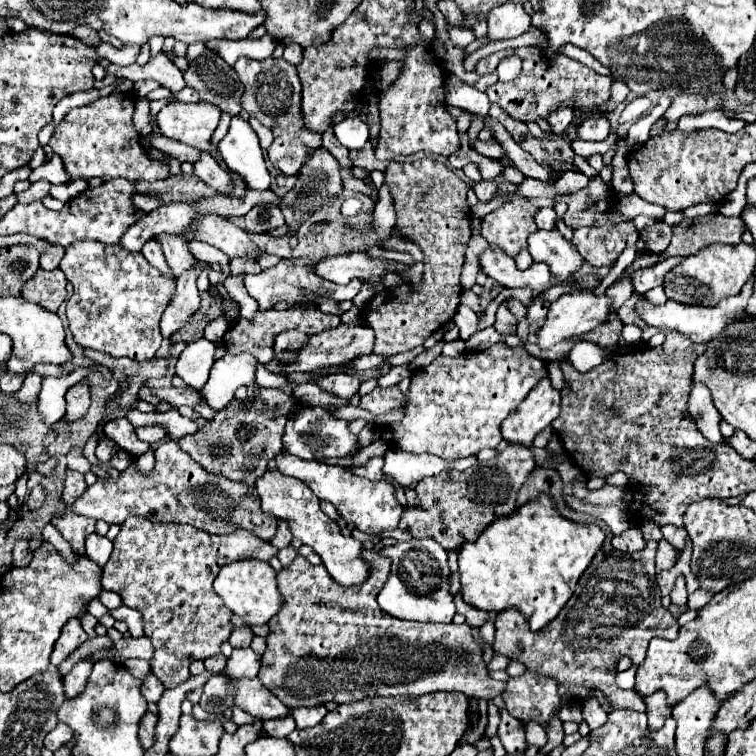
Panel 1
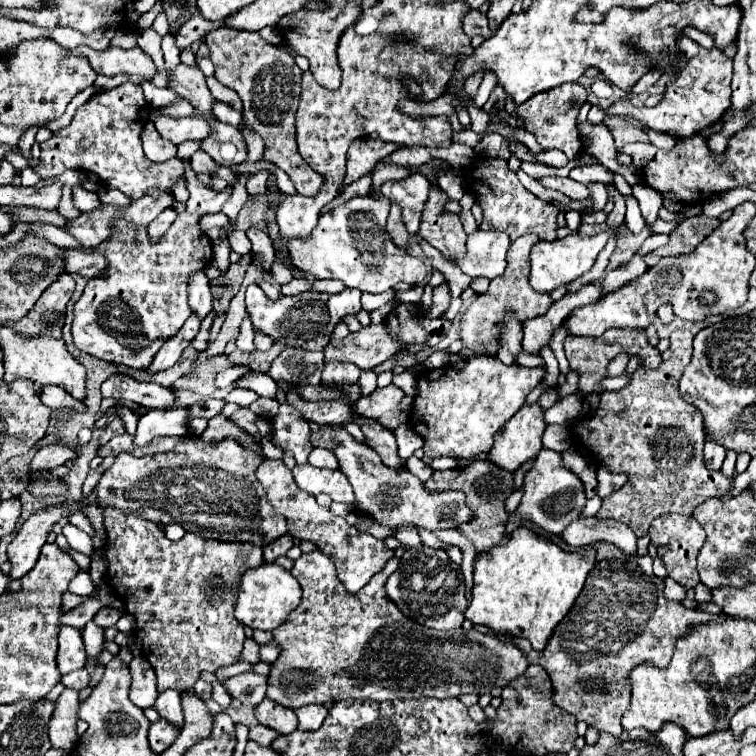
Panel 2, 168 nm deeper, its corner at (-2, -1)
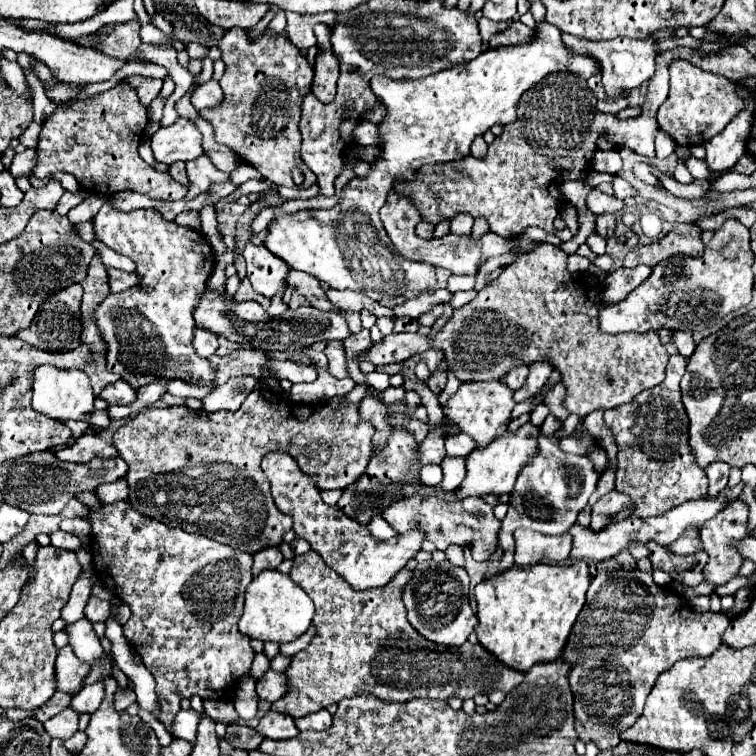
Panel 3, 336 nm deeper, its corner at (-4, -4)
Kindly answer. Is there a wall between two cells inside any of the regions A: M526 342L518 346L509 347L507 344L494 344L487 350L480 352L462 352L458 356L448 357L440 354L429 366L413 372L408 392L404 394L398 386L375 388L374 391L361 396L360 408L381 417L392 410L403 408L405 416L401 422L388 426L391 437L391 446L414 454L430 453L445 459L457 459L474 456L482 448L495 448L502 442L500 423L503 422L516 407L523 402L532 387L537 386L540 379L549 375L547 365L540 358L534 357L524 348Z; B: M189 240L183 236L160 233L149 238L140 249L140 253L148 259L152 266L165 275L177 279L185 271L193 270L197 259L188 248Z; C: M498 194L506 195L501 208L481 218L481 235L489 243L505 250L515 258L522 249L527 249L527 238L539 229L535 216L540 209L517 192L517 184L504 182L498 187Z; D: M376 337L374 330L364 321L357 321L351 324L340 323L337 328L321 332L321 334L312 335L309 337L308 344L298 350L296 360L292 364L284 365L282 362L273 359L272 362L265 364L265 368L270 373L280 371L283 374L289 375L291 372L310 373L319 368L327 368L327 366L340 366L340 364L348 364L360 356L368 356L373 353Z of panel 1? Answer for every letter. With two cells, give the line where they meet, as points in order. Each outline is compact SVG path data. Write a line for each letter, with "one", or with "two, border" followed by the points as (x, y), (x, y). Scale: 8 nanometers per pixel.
A: one
B: two, border (155, 236), (160, 244), (164, 261), (172, 275)
C: one
D: one

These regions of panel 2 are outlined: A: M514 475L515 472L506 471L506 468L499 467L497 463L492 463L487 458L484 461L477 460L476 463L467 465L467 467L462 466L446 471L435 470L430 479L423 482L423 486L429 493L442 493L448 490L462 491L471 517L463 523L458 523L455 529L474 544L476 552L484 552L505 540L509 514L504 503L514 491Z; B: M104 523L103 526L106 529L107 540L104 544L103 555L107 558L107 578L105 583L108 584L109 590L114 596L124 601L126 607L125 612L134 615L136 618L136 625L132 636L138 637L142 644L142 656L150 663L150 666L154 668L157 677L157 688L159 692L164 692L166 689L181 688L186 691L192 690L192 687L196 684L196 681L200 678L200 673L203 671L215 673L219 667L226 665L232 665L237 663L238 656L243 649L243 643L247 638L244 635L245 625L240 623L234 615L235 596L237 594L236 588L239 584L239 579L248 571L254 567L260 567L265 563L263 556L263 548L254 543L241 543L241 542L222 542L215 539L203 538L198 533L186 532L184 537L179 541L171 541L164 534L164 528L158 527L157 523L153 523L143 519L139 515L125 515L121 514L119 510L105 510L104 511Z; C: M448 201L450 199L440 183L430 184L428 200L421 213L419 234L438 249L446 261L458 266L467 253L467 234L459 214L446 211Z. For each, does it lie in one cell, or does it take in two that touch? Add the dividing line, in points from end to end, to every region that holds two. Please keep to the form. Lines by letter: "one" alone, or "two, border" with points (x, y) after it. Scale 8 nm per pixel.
A: one
B: one
C: one

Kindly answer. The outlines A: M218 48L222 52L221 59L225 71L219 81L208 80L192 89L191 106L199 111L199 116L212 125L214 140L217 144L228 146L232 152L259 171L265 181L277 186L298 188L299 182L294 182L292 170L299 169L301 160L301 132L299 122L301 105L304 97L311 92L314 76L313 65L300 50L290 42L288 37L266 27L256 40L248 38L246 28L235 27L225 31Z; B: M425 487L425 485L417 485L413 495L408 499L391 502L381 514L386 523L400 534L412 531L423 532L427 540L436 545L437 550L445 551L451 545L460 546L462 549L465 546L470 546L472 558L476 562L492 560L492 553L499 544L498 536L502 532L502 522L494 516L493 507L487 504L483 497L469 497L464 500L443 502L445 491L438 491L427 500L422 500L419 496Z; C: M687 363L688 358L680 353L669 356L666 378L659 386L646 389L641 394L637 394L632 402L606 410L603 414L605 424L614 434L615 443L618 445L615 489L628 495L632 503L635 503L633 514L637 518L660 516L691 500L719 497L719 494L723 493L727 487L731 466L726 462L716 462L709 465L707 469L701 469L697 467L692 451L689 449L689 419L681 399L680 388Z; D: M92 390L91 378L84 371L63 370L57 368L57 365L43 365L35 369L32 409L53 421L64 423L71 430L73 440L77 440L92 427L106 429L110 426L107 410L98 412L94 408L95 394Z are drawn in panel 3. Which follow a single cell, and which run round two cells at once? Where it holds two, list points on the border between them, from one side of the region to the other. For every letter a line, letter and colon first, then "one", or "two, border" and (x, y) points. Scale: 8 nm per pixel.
A: two, border (219, 81), (223, 98), (212, 107), (198, 110)
B: one
C: two, border (705, 469), (704, 474), (708, 482), (706, 496)
D: two, border (63, 422), (67, 419), (80, 419), (84, 420), (91, 427)

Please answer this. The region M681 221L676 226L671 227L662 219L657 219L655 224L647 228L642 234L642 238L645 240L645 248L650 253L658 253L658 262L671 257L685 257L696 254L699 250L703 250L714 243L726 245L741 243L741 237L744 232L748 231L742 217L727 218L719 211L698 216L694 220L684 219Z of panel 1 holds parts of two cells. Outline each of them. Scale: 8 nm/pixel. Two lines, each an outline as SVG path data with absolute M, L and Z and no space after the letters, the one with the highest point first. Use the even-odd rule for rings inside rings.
M719 211L713 214L684 219L672 227L671 242L663 252L658 253L658 262L671 257L685 257L696 254L714 243L733 245L741 243L741 237L748 231L742 217L724 216Z
M657 219L653 226L647 228L642 234L642 238L645 240L645 248L650 253L660 253L668 247L668 243L671 242L672 227L669 226L662 219Z

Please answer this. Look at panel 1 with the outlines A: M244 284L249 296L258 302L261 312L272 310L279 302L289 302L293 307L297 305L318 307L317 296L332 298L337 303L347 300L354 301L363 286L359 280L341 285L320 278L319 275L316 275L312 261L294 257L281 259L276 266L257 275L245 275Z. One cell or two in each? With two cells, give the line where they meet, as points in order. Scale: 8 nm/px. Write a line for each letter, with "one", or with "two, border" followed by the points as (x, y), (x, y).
A: one

